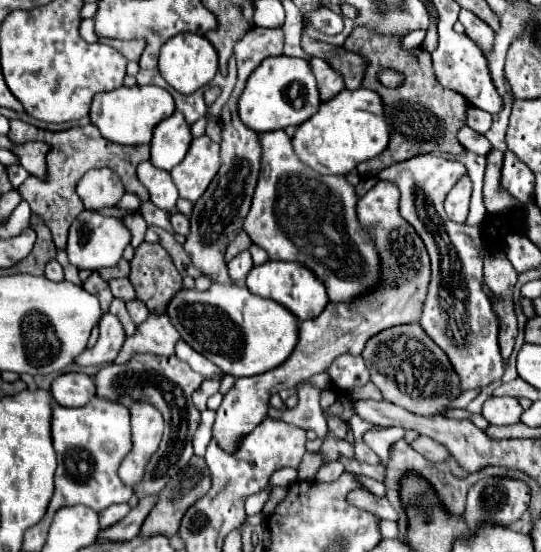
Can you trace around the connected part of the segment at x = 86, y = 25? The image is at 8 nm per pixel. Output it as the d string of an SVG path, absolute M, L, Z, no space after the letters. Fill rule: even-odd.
M83 19L79 31L81 31L81 37L83 37L87 43L99 41L99 35L95 33L95 23L93 23L93 19Z

